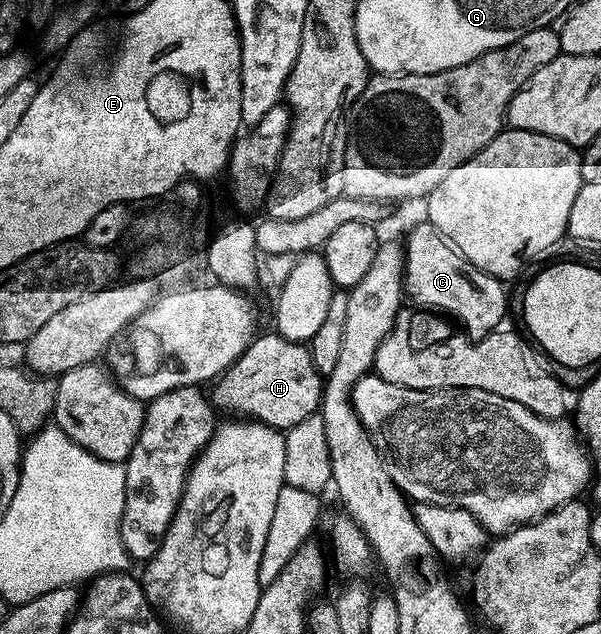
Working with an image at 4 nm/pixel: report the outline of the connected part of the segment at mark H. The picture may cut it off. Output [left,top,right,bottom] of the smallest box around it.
[211,332,323,432]

